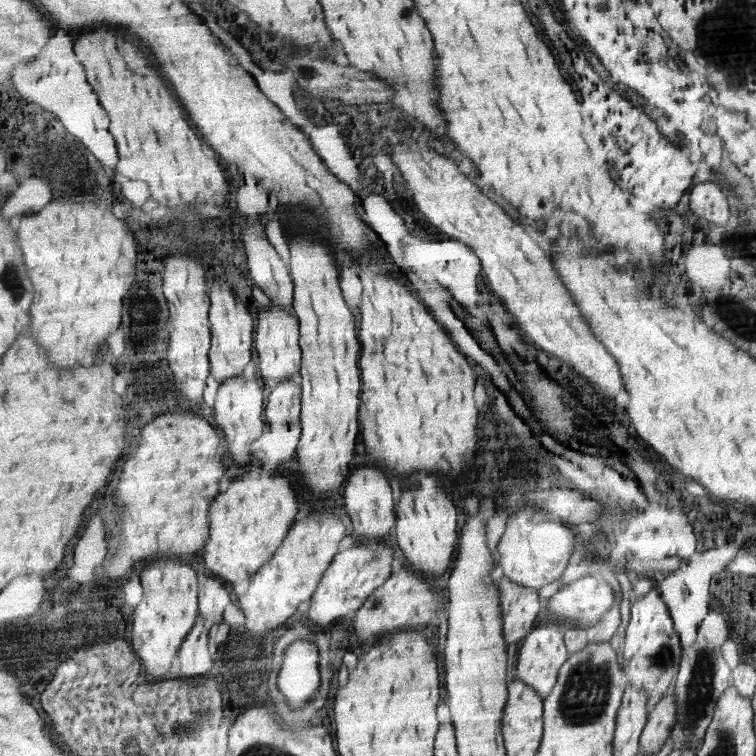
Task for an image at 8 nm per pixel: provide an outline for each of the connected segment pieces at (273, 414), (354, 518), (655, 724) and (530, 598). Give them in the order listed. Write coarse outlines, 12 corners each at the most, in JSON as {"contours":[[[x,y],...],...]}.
{"contours":[[[299,379],[272,384],[267,418],[273,424],[299,422]],[[360,464],[343,488],[353,534],[389,536],[391,478]],[[675,688],[650,709],[639,753],[658,754],[677,724]],[[503,575],[507,644],[524,640],[541,612],[537,589]]]}

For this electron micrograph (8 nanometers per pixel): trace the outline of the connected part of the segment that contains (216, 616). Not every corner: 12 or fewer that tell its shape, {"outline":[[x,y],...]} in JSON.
{"outline":[[213,574],[199,591],[200,616],[211,629],[223,622],[231,594]]}

